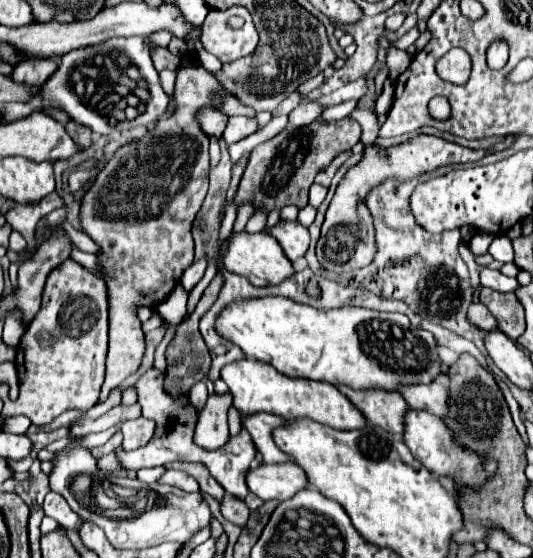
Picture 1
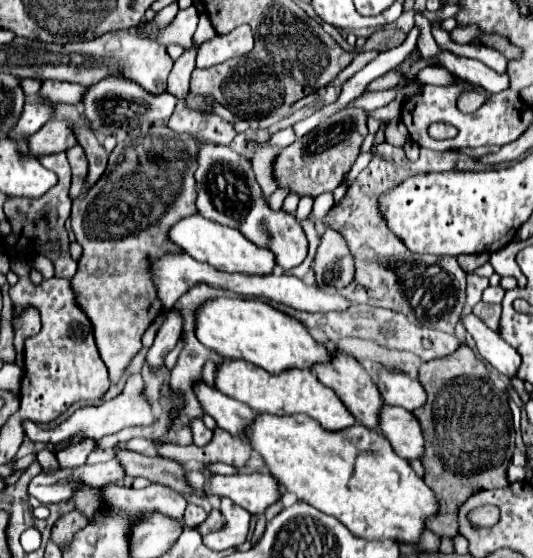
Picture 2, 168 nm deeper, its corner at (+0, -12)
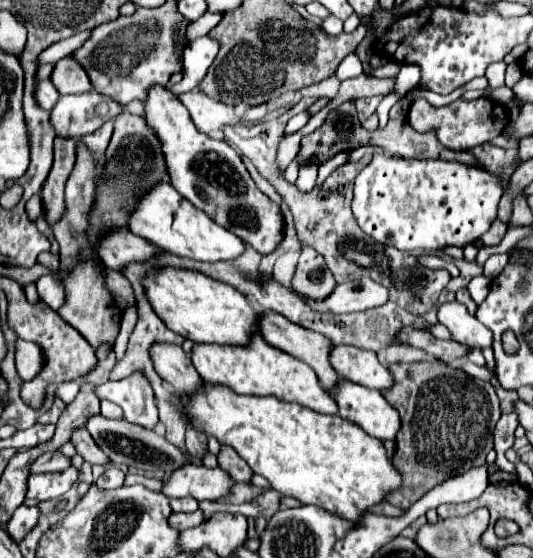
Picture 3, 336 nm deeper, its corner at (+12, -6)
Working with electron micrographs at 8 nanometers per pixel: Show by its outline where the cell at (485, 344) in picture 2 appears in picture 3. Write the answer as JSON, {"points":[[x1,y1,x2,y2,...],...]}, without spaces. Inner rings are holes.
{"points":[[444,302,438,306,438,322,444,324,452,338,460,344,472,348,492,346,492,332,484,328,472,314,468,314,466,306,460,302]]}

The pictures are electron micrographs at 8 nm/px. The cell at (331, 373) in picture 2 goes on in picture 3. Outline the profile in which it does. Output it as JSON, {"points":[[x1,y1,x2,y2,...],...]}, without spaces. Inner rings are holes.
{"points":[[264,310,260,314,260,334,264,336,264,340,284,352,288,352,290,356,306,362,318,376,320,384,324,390,330,390,336,382,340,382,340,376,334,372,334,368,330,366,330,350,332,350,332,342,328,338,324,338,322,334,314,332,314,330,308,330,308,328,302,328,302,326,296,326,294,322,288,322,284,316,272,312,272,310]]}

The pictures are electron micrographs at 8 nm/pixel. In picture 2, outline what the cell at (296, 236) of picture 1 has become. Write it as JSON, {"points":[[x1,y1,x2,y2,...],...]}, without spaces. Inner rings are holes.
{"points":[[200,142,198,152,198,170,196,170,196,188,198,188,198,212,208,220,238,228,254,244,268,248,276,254,276,264,284,270,290,270,304,262,308,254,308,240,300,224,294,220,294,214,282,210,274,212,268,208,262,198,262,190,254,178,252,166,246,158,238,156,228,146,216,146]]}

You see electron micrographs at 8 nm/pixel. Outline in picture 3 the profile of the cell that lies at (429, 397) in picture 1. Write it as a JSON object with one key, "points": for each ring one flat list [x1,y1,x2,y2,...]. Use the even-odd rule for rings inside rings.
{"points":[[332,346,332,368,340,378,348,378,366,388,384,390,394,384,386,366,382,366,372,350,360,350,356,346]]}

